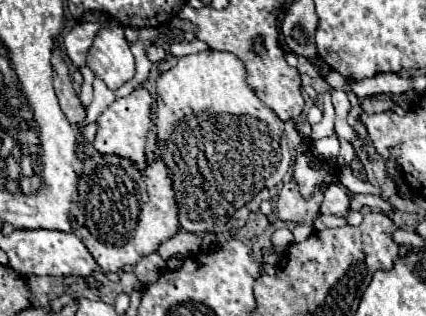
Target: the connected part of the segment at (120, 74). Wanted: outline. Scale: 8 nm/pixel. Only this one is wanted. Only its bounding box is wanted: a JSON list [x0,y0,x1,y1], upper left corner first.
[86,20,134,90]

